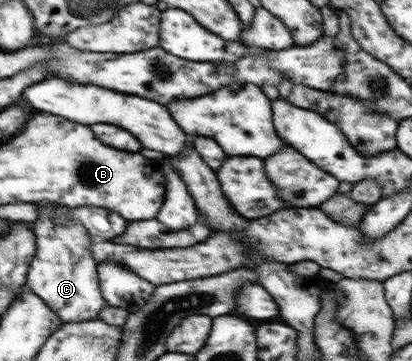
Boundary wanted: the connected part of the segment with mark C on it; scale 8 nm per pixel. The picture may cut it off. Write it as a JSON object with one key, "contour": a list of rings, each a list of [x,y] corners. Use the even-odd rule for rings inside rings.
{"contour":[[[51,202],[36,205],[39,207],[35,221],[35,231],[39,231],[39,259],[35,259],[35,267],[30,267],[25,287],[45,302],[63,323],[99,319],[105,301],[99,291],[98,263],[87,229],[77,219],[71,219],[67,206]]]}

